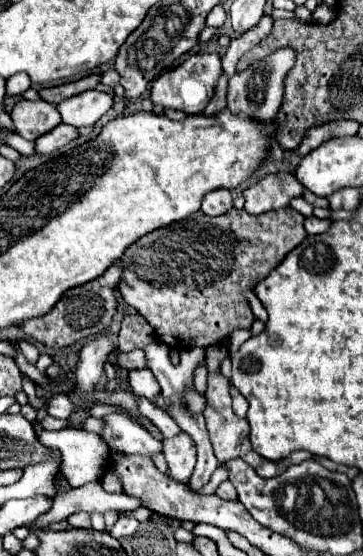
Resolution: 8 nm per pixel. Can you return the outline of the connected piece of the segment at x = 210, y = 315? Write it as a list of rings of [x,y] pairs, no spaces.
[[[236,208],[228,210],[228,214],[214,218],[196,214],[170,226],[158,228],[132,244],[120,258],[124,274],[118,288],[124,302],[136,308],[138,314],[146,318],[146,322],[154,328],[158,340],[166,346],[178,350],[186,348],[186,344],[202,348],[222,346],[234,330],[250,330],[254,322],[254,314],[244,292],[254,292],[256,284],[264,280],[270,270],[276,268],[282,258],[304,238],[304,216],[294,208],[280,208],[260,216],[252,216],[246,210]]]

